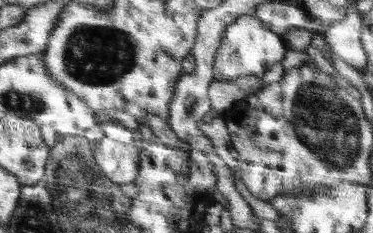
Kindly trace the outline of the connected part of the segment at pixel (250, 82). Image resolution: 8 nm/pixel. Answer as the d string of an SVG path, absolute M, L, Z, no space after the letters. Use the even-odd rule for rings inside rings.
M246 75L233 81L211 80L208 85L211 108L220 116L230 111L250 94L255 94L263 87L262 77Z

